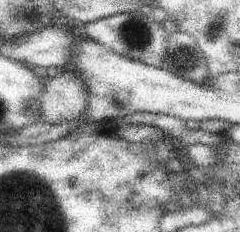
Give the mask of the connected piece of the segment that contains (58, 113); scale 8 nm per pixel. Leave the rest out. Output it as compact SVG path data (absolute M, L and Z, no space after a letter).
M70 68L48 78L39 96L39 120L49 125L78 121L88 108L88 89Z

